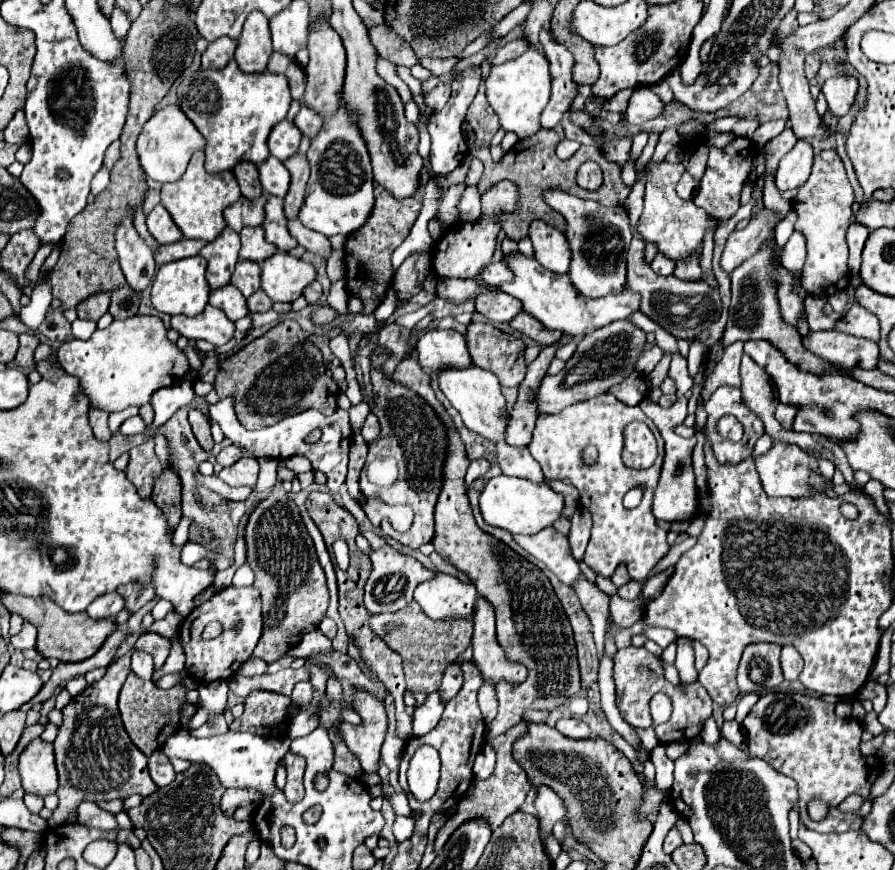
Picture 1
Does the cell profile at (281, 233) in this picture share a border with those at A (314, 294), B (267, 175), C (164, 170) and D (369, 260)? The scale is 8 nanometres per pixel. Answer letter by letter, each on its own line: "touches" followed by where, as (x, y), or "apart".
A: apart
B: touches (276, 196)
C: apart
D: apart

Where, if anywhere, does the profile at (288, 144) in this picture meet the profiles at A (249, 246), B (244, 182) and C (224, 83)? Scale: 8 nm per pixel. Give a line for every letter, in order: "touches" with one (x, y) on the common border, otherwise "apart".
A: apart
B: apart
C: touches (269, 134)

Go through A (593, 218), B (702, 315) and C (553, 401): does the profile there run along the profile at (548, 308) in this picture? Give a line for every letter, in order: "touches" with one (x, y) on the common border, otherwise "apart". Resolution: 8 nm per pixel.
A: touches (587, 295)
B: touches (635, 293)
C: touches (601, 326)

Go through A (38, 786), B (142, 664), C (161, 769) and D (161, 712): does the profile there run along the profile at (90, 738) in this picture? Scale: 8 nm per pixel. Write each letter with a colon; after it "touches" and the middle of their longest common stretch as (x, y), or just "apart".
A: touches (55, 767)
B: touches (130, 661)
C: touches (149, 774)
D: touches (123, 722)

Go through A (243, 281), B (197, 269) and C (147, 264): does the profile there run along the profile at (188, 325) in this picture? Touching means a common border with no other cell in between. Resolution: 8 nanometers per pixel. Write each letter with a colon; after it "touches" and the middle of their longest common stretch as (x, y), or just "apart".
A: apart
B: touches (190, 315)
C: apart

